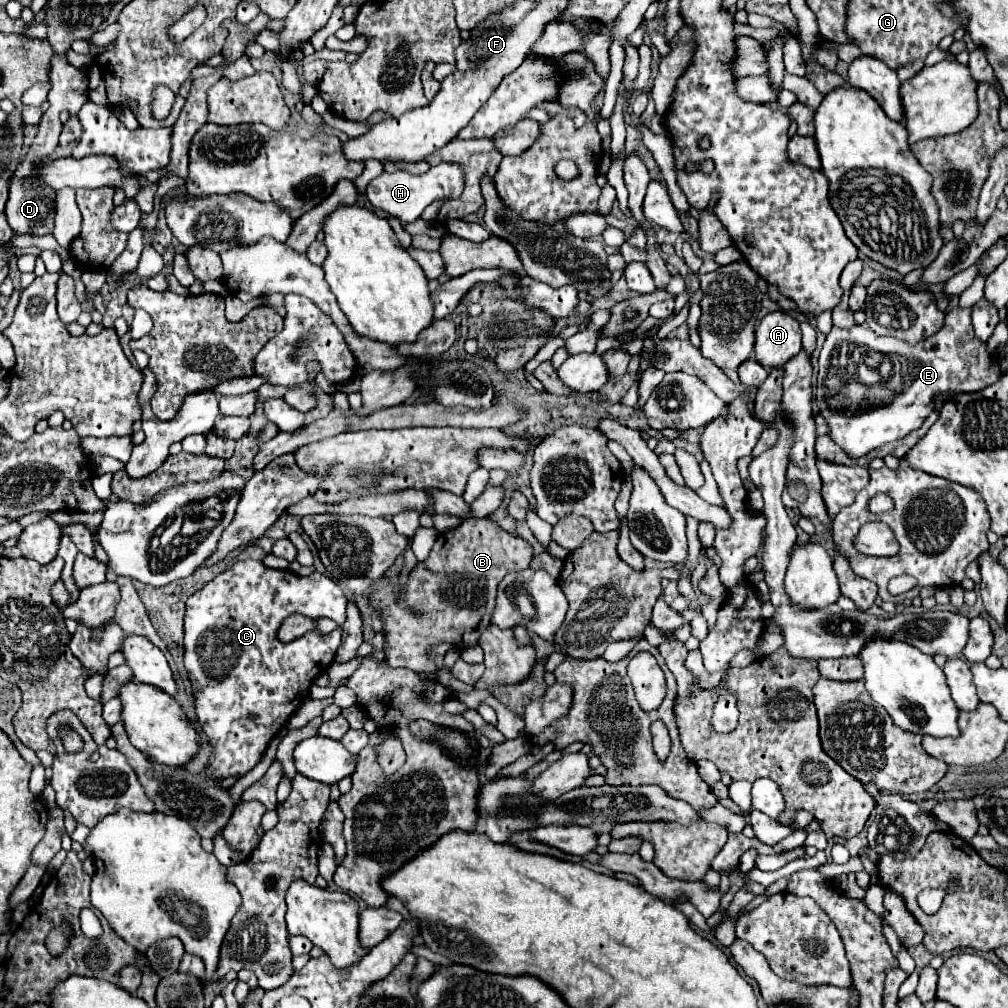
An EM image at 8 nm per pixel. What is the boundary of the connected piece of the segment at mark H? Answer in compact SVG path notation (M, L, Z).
M442 162L424 174L412 174L404 168L396 168L392 172L382 172L378 178L374 178L366 188L366 196L374 208L388 212L402 222L414 222L434 200L458 198L458 194L462 194L464 190L464 174L464 168L454 162Z

